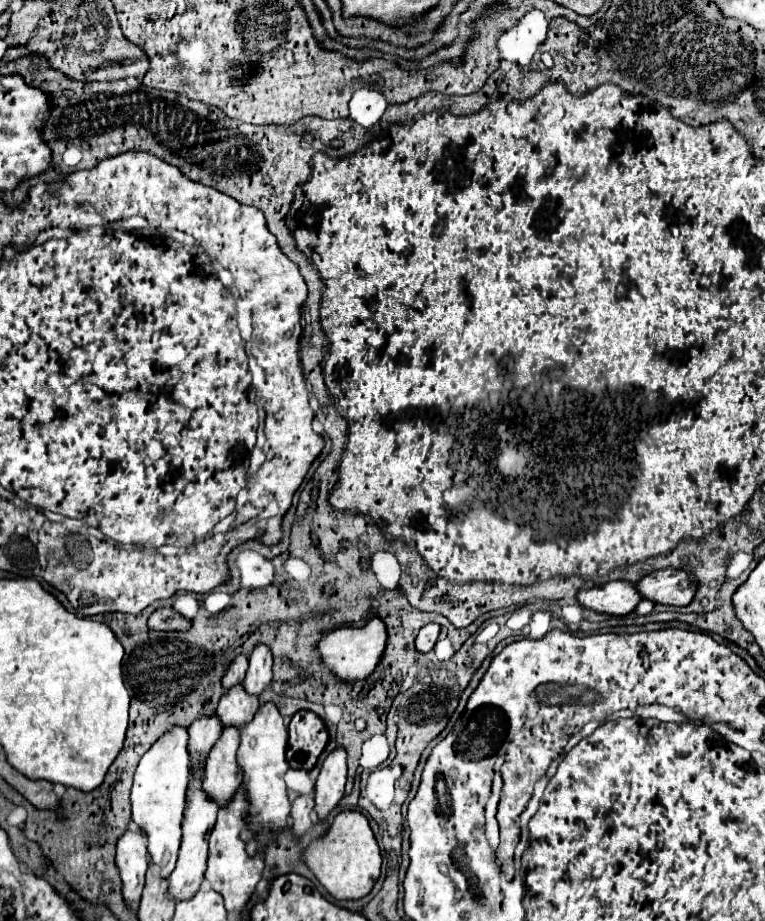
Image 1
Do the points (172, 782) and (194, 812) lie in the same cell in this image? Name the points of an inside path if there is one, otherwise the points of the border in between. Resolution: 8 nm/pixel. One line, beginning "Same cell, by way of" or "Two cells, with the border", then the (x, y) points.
Two cells, with the border (169, 879), (170, 874), (175, 868), (177, 853), (180, 849), (181, 817), (183, 817), (185, 808), (185, 789), (187, 789), (193, 764)

